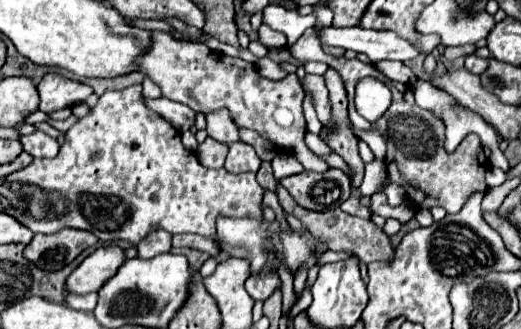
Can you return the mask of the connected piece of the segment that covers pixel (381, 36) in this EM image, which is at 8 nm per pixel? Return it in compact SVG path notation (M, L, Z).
M325 27L319 29L319 39L327 45L351 49L355 53L365 53L373 63L383 59L409 61L421 53L419 47L395 35L393 31L371 31L363 27Z

